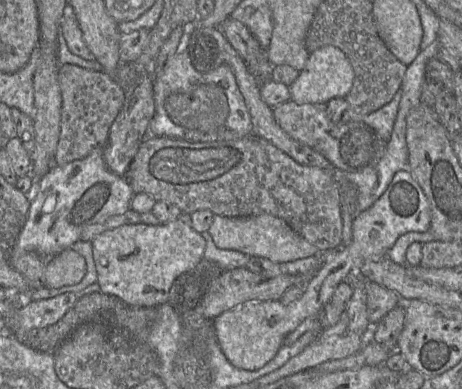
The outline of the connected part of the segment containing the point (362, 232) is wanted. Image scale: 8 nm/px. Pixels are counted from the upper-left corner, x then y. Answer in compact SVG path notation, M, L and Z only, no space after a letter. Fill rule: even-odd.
M409 169L399 170L393 176L392 181L384 193L368 209L355 214L352 223L352 242L348 246L341 246L325 259L319 270L310 276L305 283L302 296L287 305L280 300L247 301L238 305L217 317L213 323L218 344L227 360L236 368L252 371L262 368L277 354L286 336L295 330L305 319L316 318L323 305L330 302L337 285L345 280L349 274L359 270L366 260L380 260L387 256L390 249L399 236L407 232L426 232L430 230L430 204L418 182Z

